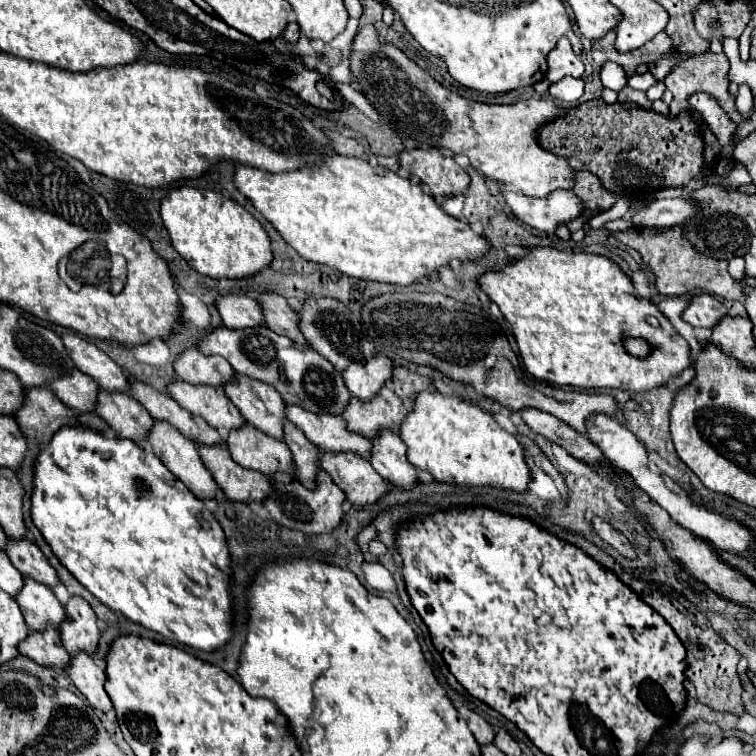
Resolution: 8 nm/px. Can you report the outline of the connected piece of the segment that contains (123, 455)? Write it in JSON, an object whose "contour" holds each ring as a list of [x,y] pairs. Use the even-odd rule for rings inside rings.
{"contour":[[[80,424],[64,426],[50,438],[50,442],[36,456],[32,480],[34,480],[34,490],[30,494],[30,514],[32,514],[34,526],[42,532],[44,540],[48,542],[48,546],[52,548],[52,552],[60,560],[60,564],[68,572],[72,572],[78,578],[78,582],[88,592],[92,592],[102,604],[106,604],[110,610],[122,612],[126,618],[142,624],[148,630],[162,634],[164,638],[168,638],[172,642],[180,642],[180,644],[186,644],[186,646],[192,646],[198,650],[210,652],[210,650],[222,648],[232,638],[232,632],[230,632],[230,620],[232,620],[230,554],[226,548],[224,532],[222,532],[220,524],[216,522],[216,518],[212,516],[212,512],[204,506],[204,502],[198,496],[194,496],[182,482],[176,482],[176,478],[172,478],[172,472],[160,462],[160,458],[156,458],[156,454],[152,454],[150,450],[142,450],[136,442],[132,442],[128,438],[106,438],[98,430],[80,426]]]}

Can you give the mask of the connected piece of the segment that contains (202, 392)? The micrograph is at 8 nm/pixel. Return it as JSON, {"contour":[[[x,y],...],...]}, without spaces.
{"contour":[[[174,380],[168,384],[168,394],[186,410],[202,416],[212,428],[238,428],[244,424],[242,414],[228,400],[222,386],[196,386],[184,380]]]}

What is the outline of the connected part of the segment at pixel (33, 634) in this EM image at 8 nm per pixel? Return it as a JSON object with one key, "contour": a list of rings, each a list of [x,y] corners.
{"contour":[[[46,626],[46,628],[48,630],[44,630],[44,632],[30,630],[28,638],[24,642],[20,642],[18,650],[22,656],[28,656],[42,666],[54,666],[54,668],[64,670],[68,666],[70,654],[64,650],[64,646],[60,642],[58,628],[54,628],[54,626]]]}

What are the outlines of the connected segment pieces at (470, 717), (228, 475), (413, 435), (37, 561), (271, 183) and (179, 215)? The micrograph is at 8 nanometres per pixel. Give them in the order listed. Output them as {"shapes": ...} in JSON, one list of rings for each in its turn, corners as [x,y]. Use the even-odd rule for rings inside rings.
{"shapes":[[[[462,706],[458,712],[468,722],[468,728],[472,730],[472,734],[474,734],[474,738],[476,738],[478,744],[492,744],[494,730],[492,730],[492,726],[484,718],[480,718],[476,712],[468,710],[466,706]]],[[[196,444],[196,448],[202,458],[202,464],[210,470],[210,474],[216,478],[216,484],[230,500],[262,502],[268,496],[270,492],[268,476],[256,470],[246,470],[240,464],[236,464],[228,454],[228,446]]],[[[422,390],[414,398],[414,410],[408,412],[404,422],[400,424],[400,438],[408,448],[410,464],[430,472],[436,480],[456,484],[456,486],[494,486],[494,488],[510,488],[514,492],[528,490],[530,474],[524,458],[524,450],[518,440],[498,426],[498,422],[482,408],[472,402],[460,400],[456,396],[440,394],[438,390]]],[[[8,538],[6,554],[8,554],[10,562],[22,574],[26,574],[26,576],[30,576],[36,582],[42,582],[46,586],[58,584],[56,582],[56,572],[52,570],[52,566],[48,564],[48,560],[40,552],[40,548],[36,544],[32,544],[28,538],[20,538],[20,540]]],[[[324,154],[322,162],[316,166],[280,174],[268,174],[246,164],[236,164],[234,184],[236,190],[254,204],[254,208],[278,230],[284,242],[300,256],[360,280],[408,286],[418,278],[436,276],[438,268],[448,266],[452,258],[464,262],[470,258],[480,258],[480,254],[488,254],[488,242],[484,242],[480,234],[472,232],[466,222],[448,216],[432,196],[424,194],[418,182],[400,178],[396,172],[386,168],[370,166],[360,158]]],[[[178,186],[160,202],[160,216],[174,250],[210,278],[246,278],[272,262],[270,240],[262,224],[234,200],[204,188]]]]}

